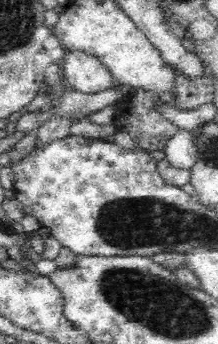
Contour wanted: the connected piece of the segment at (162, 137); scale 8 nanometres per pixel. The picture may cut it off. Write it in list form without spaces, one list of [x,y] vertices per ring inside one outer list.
[[[137,87],[135,93],[121,99],[115,107],[113,125],[116,131],[129,133],[138,147],[163,151],[167,141],[182,131],[155,111],[155,107],[161,107],[163,103],[156,93]]]

